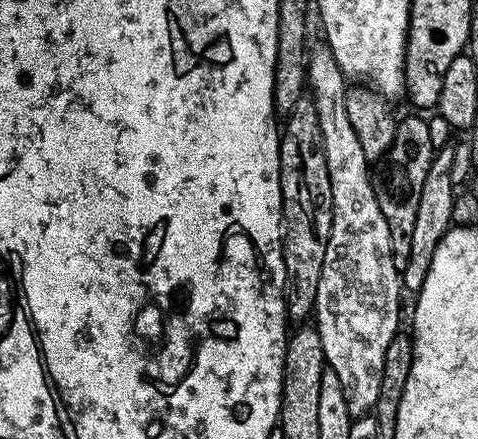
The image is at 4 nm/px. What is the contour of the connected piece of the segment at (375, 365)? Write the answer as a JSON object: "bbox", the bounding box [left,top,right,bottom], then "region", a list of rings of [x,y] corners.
{"bbox":[307,46,401,418],"region":[[[319,46],[319,49],[310,53],[307,62],[307,81],[309,92],[315,95],[314,115],[317,117],[317,132],[321,137],[321,147],[327,156],[327,165],[329,166],[329,182],[333,186],[333,222],[329,230],[329,242],[325,246],[325,262],[321,266],[321,282],[317,282],[317,298],[315,299],[315,311],[313,313],[314,323],[321,334],[321,350],[326,367],[333,370],[333,374],[337,374],[337,378],[341,381],[341,390],[345,393],[345,402],[349,406],[349,414],[352,418],[357,416],[368,415],[374,409],[377,402],[377,394],[381,394],[381,374],[385,370],[385,349],[388,348],[389,342],[393,342],[395,333],[400,331],[399,324],[399,292],[401,293],[401,274],[393,266],[393,254],[390,250],[389,225],[383,214],[381,207],[378,206],[378,198],[375,196],[375,184],[371,180],[371,172],[369,162],[365,158],[365,150],[361,150],[361,142],[357,142],[357,133],[353,131],[353,126],[349,122],[349,114],[345,114],[345,94],[347,93],[349,84],[343,75],[343,71],[337,66],[337,62],[333,58],[333,54],[326,46]]]}

